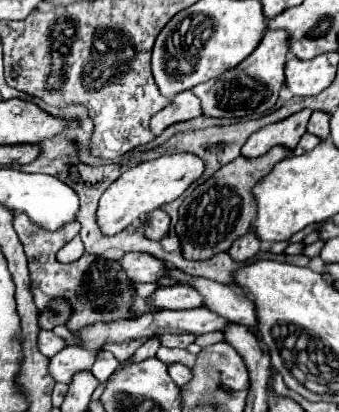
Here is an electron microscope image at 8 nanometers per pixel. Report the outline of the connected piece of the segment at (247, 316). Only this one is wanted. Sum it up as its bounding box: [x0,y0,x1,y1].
[167,269,257,327]

